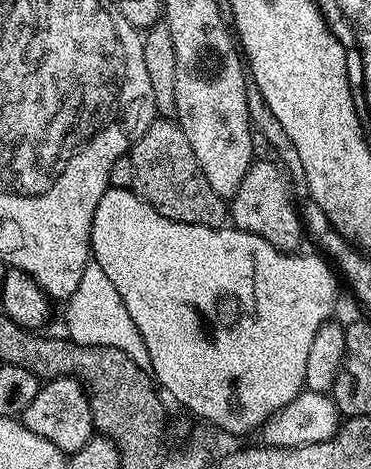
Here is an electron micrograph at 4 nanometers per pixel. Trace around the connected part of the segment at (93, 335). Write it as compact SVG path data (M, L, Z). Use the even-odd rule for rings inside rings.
M96 261L86 263L79 287L64 307L65 327L69 330L69 339L83 346L111 346L121 349L143 369L143 373L152 376L151 357L147 353L147 345L143 345L143 337L139 337L139 329L135 329L135 321L131 321L131 313L127 313L127 305L123 305L119 289L115 289L115 285L107 281L107 273L103 273L103 269Z

